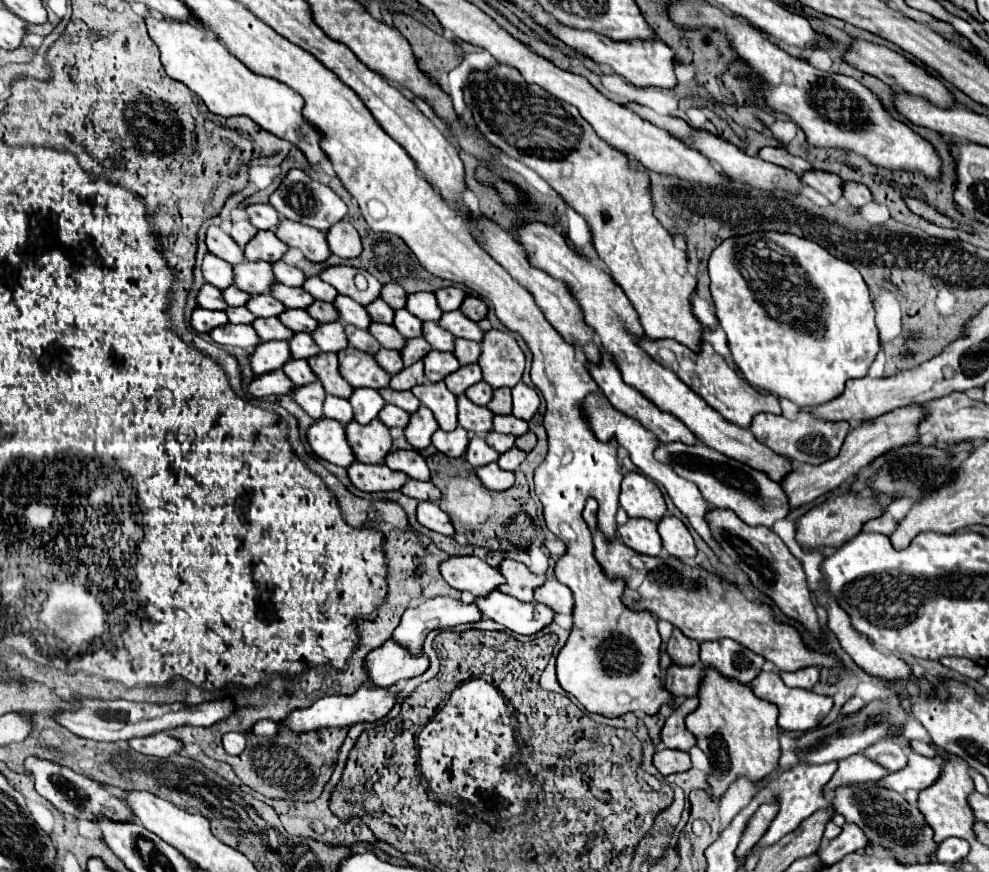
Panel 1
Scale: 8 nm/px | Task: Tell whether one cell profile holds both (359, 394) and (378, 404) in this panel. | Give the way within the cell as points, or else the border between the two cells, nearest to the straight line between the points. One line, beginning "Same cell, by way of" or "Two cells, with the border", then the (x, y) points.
Same cell, by way of (368, 404)

